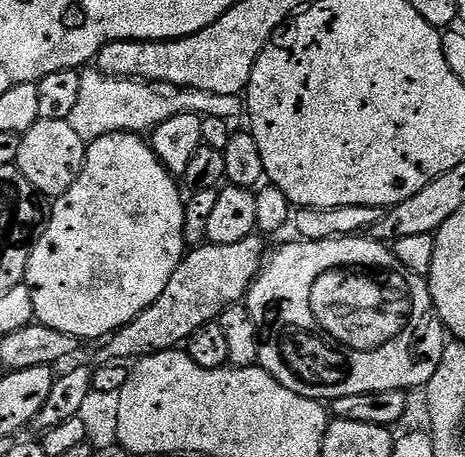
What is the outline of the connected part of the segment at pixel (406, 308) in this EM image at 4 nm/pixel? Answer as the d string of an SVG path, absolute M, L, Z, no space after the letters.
M353 235L350 237L327 237L321 241L306 241L303 239L295 239L289 245L284 245L276 254L269 256L265 260L259 275L256 276L256 280L252 282L250 288L248 288L248 296L246 298L246 304L250 315L254 319L254 323L260 330L260 360L258 362L259 368L265 369L271 377L278 383L282 383L282 387L286 387L290 391L294 391L298 395L303 397L309 397L311 401L319 401L321 403L331 403L336 400L340 400L343 397L350 396L366 396L368 394L377 393L399 393L401 391L409 391L408 389L416 389L419 387L427 386L430 378L434 375L434 371L438 371L438 363L442 359L443 351L446 346L446 330L444 324L440 322L440 317L436 313L436 308L432 302L432 296L428 290L428 282L421 274L410 271L406 268L400 260L396 258L395 252L385 242L376 241L371 235Z

